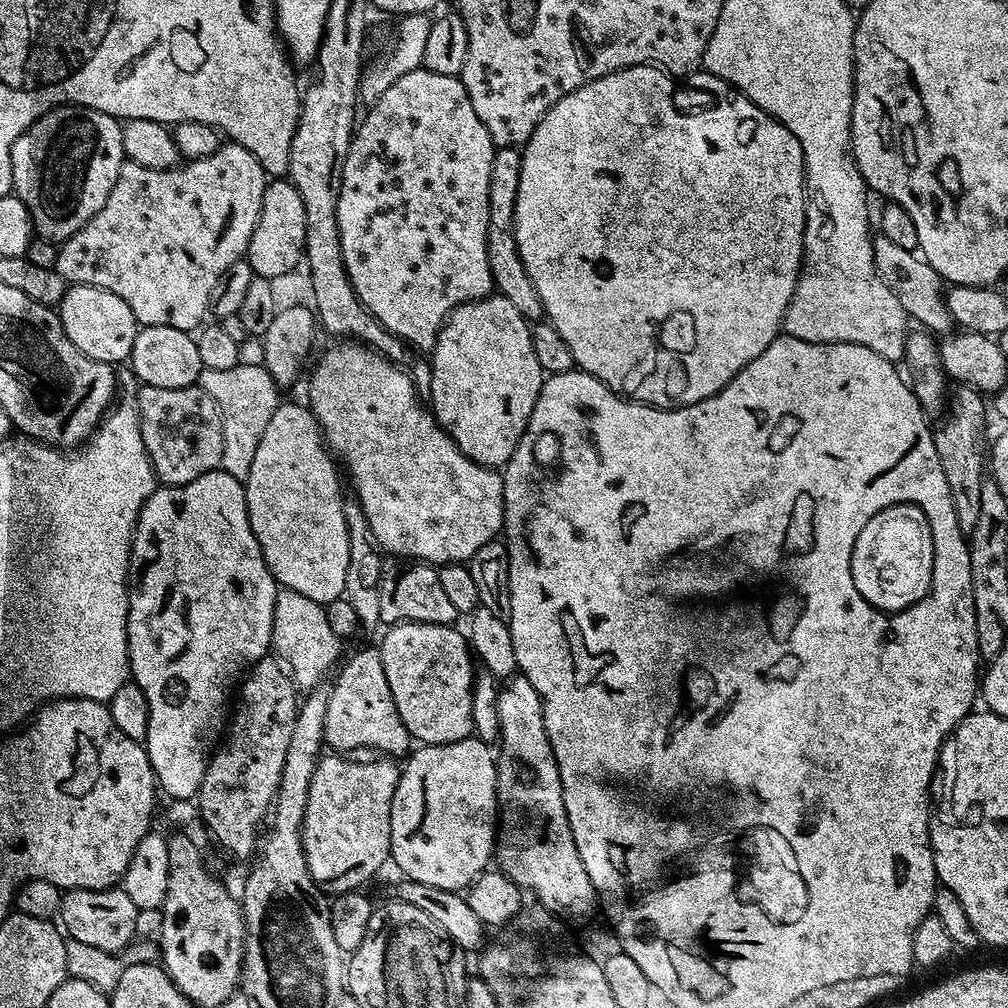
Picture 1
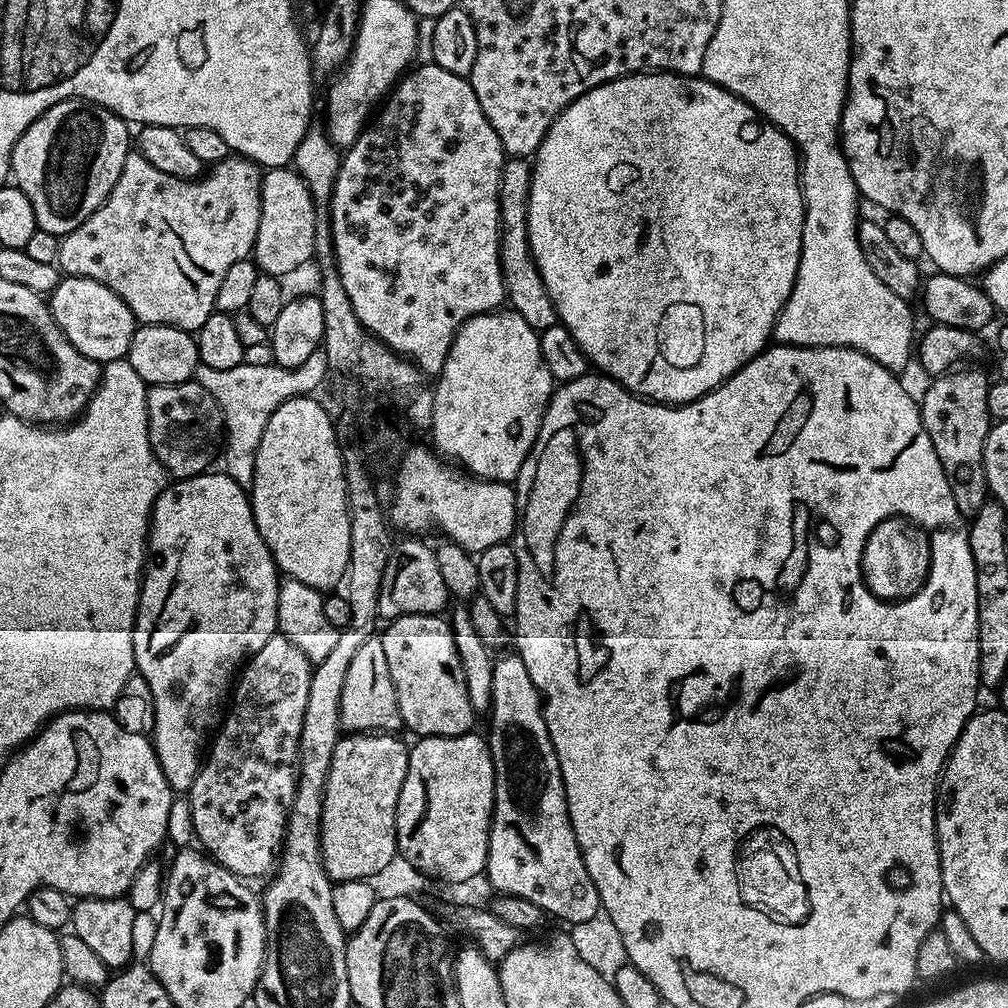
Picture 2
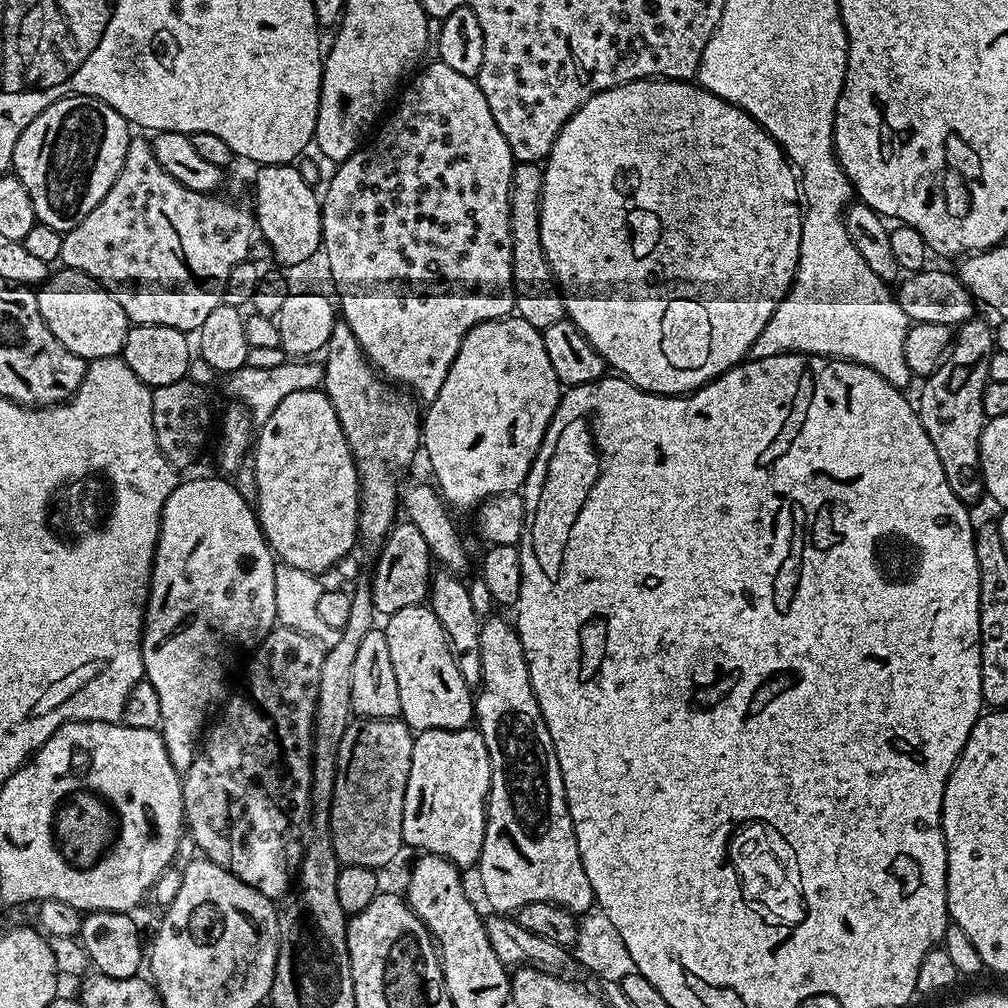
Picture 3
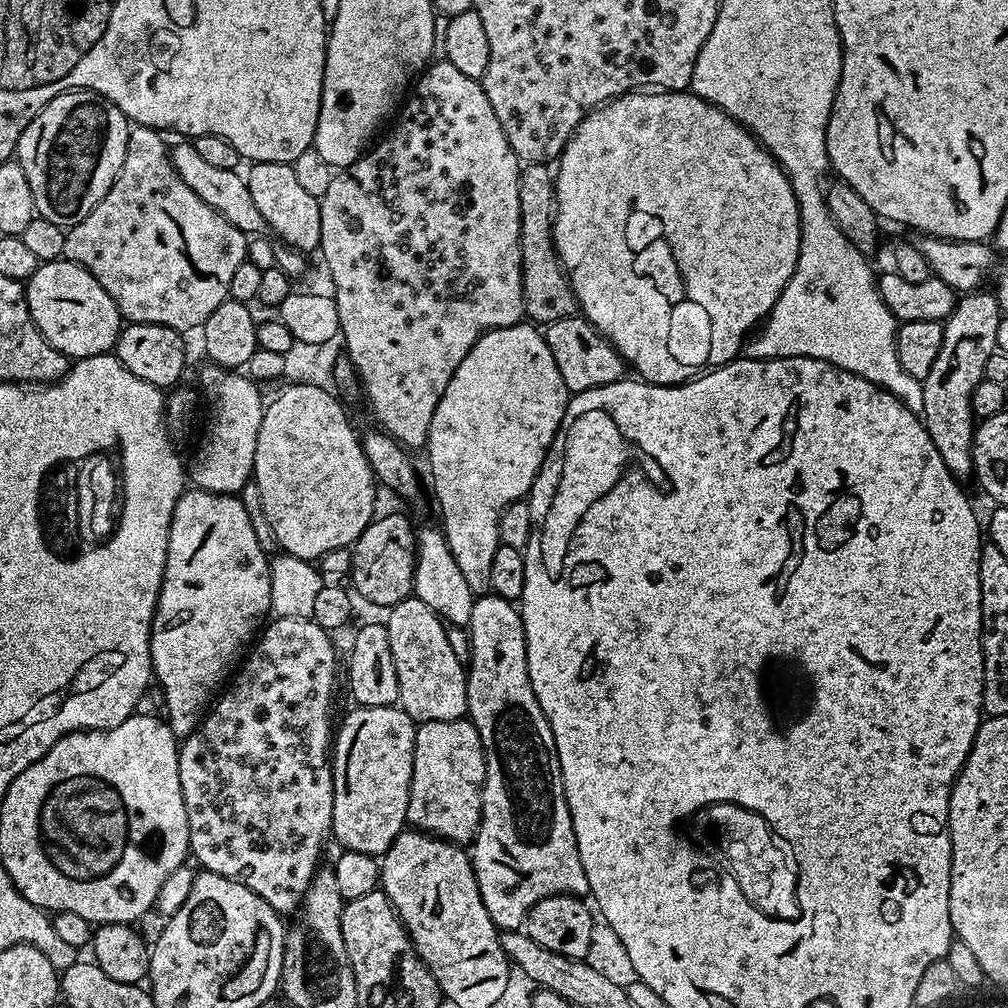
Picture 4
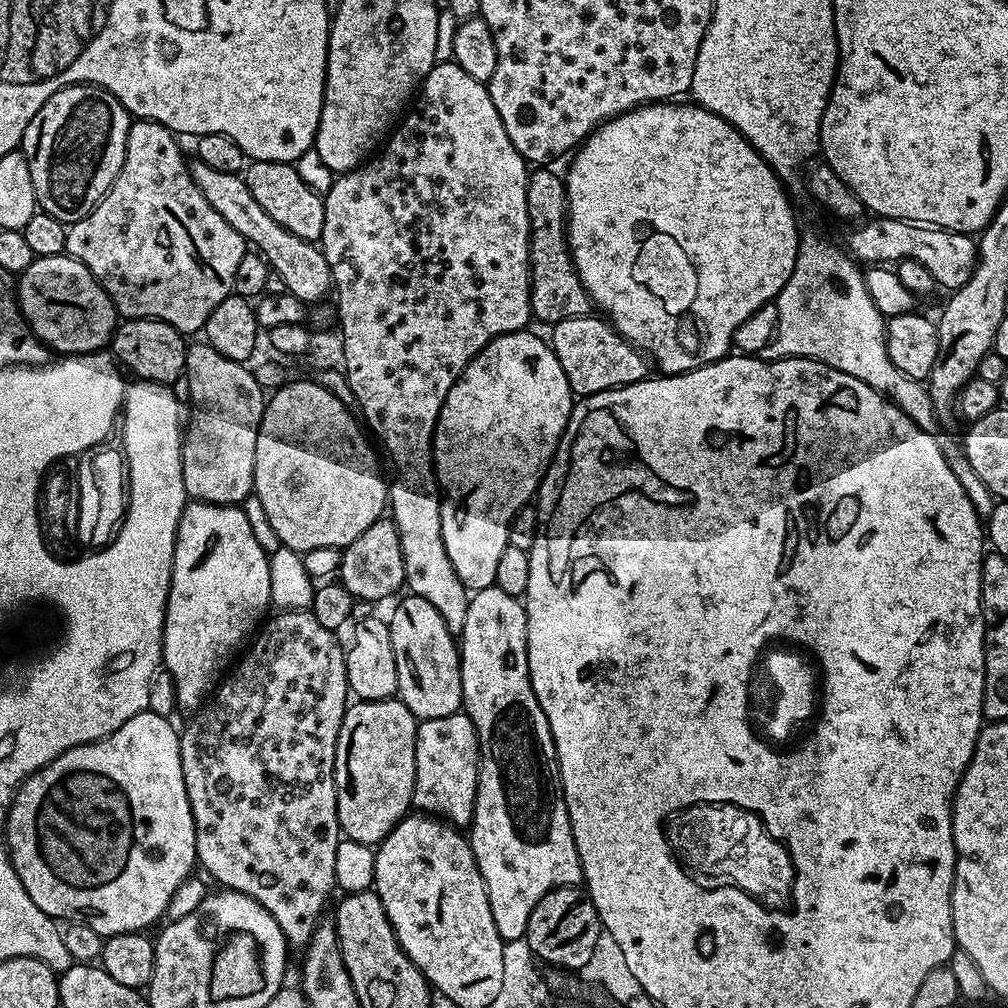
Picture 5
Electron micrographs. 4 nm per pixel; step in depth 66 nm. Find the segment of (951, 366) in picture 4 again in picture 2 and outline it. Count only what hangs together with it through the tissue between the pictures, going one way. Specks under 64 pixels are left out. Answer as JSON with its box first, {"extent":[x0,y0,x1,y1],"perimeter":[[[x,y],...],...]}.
{"extent":[919,366,994,518],"perimeter":[[[960,366],[949,370],[931,381],[932,385],[924,392],[924,400],[919,401],[922,426],[926,426],[926,434],[930,434],[930,442],[934,442],[934,454],[938,454],[938,462],[942,462],[942,470],[950,482],[950,494],[954,494],[954,506],[958,506],[961,516],[971,518],[977,516],[984,504],[989,503],[988,479],[984,469],[984,447],[988,431],[994,423],[990,410],[986,406],[990,377],[980,368]]]}

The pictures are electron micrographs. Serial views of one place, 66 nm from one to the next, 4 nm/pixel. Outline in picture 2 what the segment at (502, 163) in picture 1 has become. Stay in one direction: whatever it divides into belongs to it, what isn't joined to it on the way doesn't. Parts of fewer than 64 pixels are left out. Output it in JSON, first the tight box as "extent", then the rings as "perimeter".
{"extent":[500,156,558,334],"perimeter":[[[513,156],[505,159],[500,179],[500,265],[504,295],[511,311],[518,313],[525,320],[526,326],[539,334],[558,321],[554,306],[550,302],[550,294],[546,294],[546,282],[542,282],[542,274],[538,274],[538,266],[530,250],[526,210],[531,181],[532,166],[525,157]]]}

